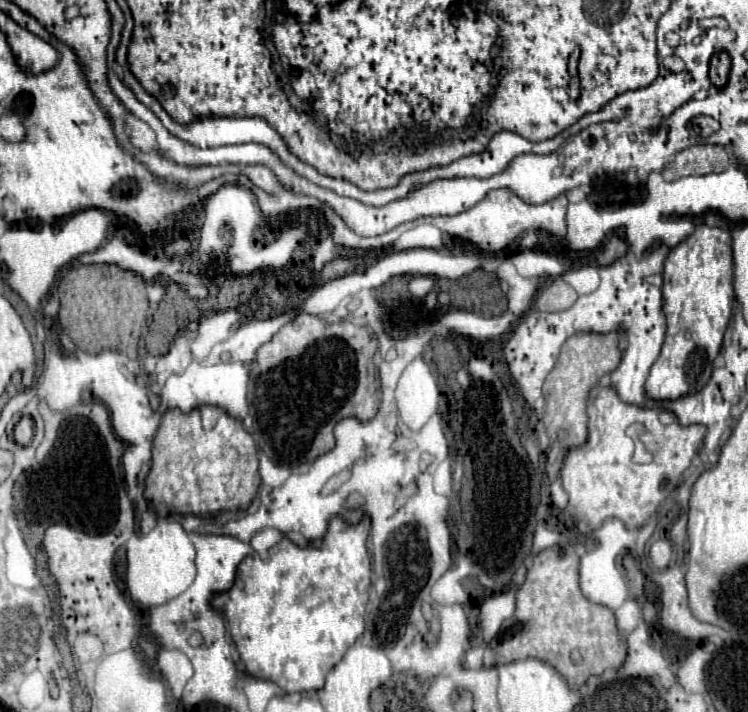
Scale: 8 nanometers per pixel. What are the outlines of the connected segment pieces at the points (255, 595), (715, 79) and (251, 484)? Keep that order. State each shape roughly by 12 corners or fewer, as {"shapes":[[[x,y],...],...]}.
{"shapes":[[[367,518],[215,596],[249,676],[323,688],[365,630]],[[727,52],[711,58],[709,78],[715,88],[723,88],[729,78],[731,58]],[[215,406],[169,410],[145,498],[157,516],[247,510],[257,450]]]}

